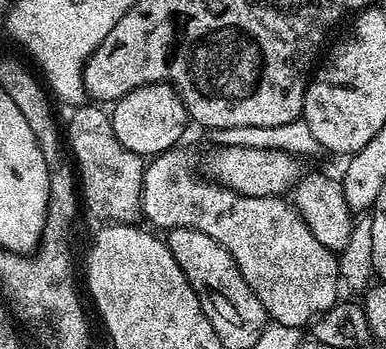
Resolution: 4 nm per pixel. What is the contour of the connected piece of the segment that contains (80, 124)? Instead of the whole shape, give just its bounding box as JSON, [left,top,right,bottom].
[64,102,143,222]

